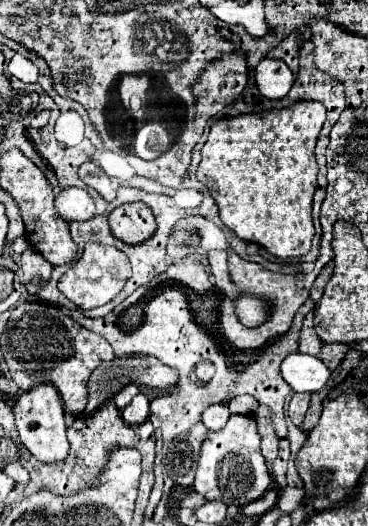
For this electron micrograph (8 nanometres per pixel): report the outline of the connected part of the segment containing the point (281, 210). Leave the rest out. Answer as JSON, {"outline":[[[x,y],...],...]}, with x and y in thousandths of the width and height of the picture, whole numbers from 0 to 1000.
{"outline":[[[821,190],[766,209],[576,232],[533,335],[587,380],[598,418],[647,452],[707,464],[755,490],[826,487],[842,475],[853,449],[842,403],[864,327],[853,278],[880,228],[880,198]]]}

